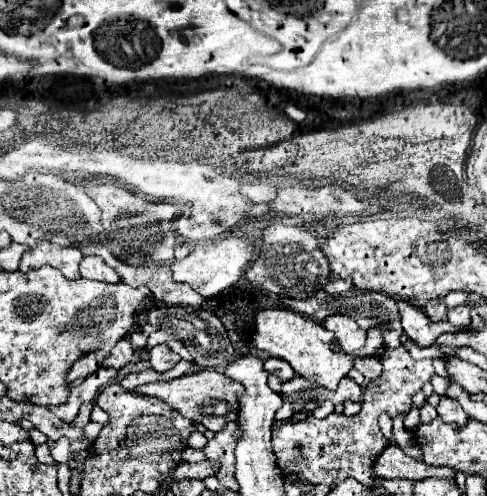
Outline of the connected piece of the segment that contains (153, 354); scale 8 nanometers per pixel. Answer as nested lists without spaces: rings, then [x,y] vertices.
[[[159,344],[159,346],[153,346],[149,350],[149,362],[151,362],[151,368],[155,372],[167,372],[171,370],[181,358],[167,346],[167,344]]]

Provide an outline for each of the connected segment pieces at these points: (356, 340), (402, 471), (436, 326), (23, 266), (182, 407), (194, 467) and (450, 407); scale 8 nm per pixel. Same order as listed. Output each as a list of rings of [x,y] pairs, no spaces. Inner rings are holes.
[[[341,314],[329,316],[323,322],[323,326],[329,328],[331,332],[335,332],[337,348],[341,348],[343,352],[355,352],[365,342],[365,330],[359,328],[357,322],[349,316],[341,316]]]
[[[389,446],[381,452],[375,464],[375,476],[379,478],[405,478],[405,480],[425,480],[425,478],[455,478],[453,468],[433,468],[425,462],[413,460],[401,452],[399,446]]]
[[[395,300],[395,304],[401,314],[405,334],[419,346],[433,344],[433,340],[437,340],[437,336],[445,332],[459,332],[459,328],[453,328],[453,324],[449,324],[447,320],[441,320],[441,322],[429,320],[429,316],[419,306],[413,306],[405,300]]]
[[[39,240],[35,248],[27,250],[21,258],[19,270],[29,272],[35,268],[41,268],[45,264],[61,270],[69,280],[79,278],[79,262],[83,260],[83,254],[77,246],[59,246],[47,240]]]
[[[203,368],[169,382],[151,382],[137,386],[133,392],[139,396],[153,396],[169,404],[173,410],[181,412],[181,416],[185,416],[187,420],[205,426],[211,432],[219,432],[225,426],[225,422],[237,420],[237,394],[241,394],[241,384],[225,380],[223,372],[217,372],[213,368]]]
[[[203,460],[199,464],[187,464],[183,462],[177,470],[175,470],[175,480],[183,480],[183,478],[197,478],[197,480],[205,480],[209,476],[215,476],[215,472],[219,470],[217,462],[209,462]]]
[[[441,396],[437,412],[439,412],[439,418],[447,424],[465,424],[467,422],[467,414],[463,412],[463,408],[457,404],[457,400],[449,396]]]

